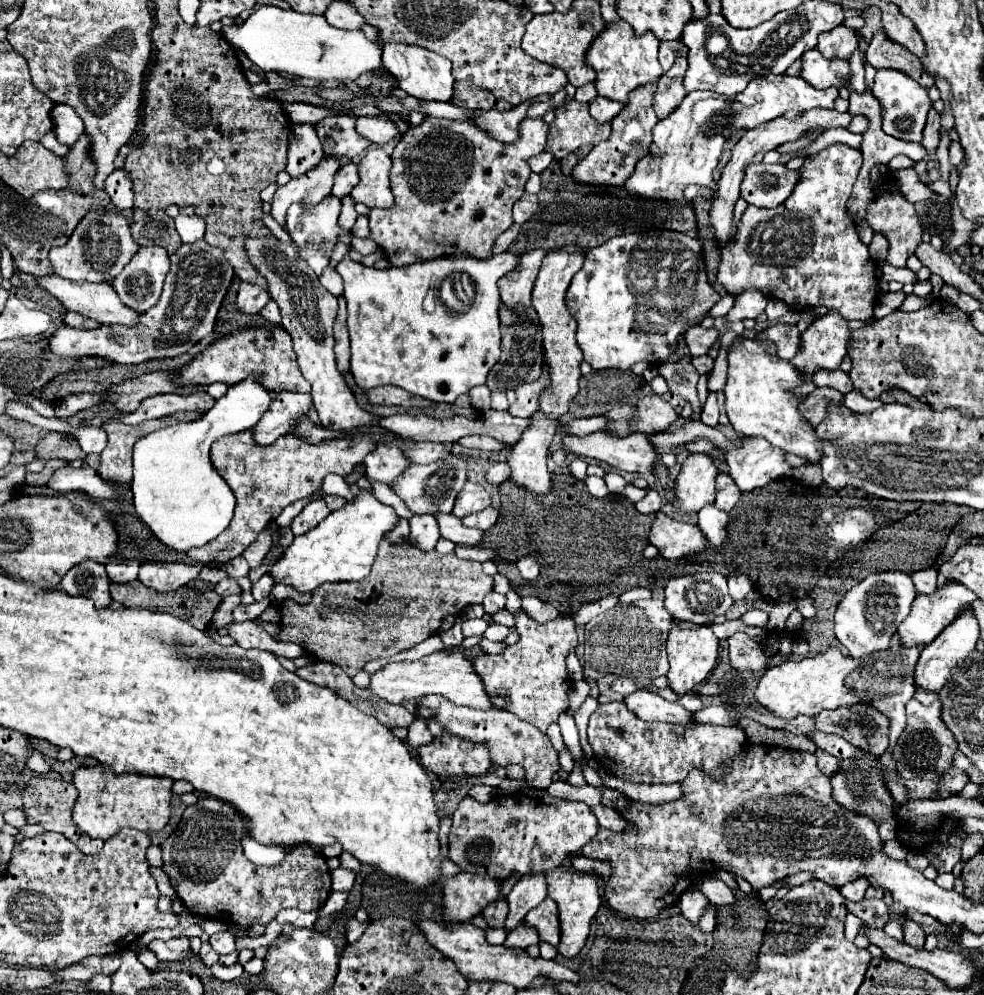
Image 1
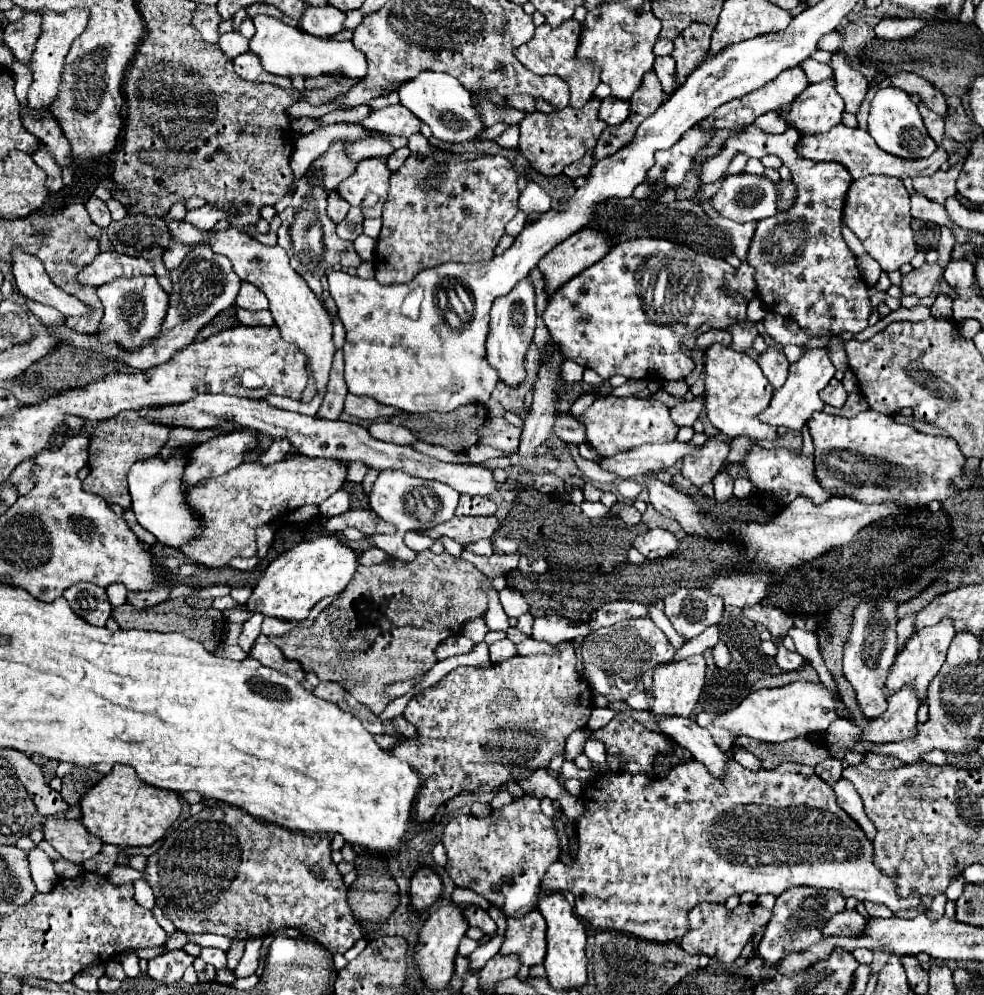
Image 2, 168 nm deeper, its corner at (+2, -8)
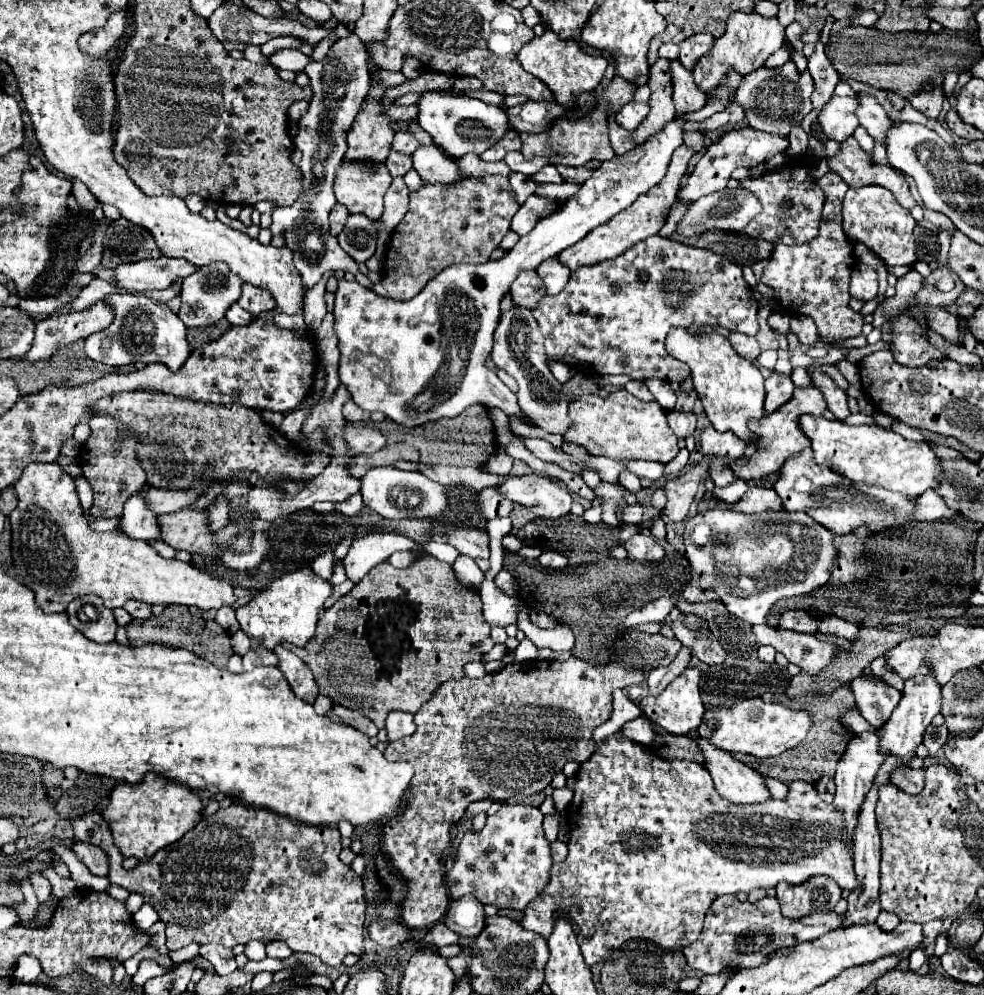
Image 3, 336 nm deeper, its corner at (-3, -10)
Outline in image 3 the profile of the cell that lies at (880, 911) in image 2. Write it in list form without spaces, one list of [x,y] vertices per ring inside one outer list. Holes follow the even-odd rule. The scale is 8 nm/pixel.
[[[882,911],[876,921],[876,925],[882,927],[882,931],[894,931],[898,927],[898,923],[900,923],[900,919],[894,913],[886,913],[886,911]]]

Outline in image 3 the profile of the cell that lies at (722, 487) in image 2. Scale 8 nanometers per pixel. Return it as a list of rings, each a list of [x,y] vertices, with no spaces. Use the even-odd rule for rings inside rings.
[[[720,455],[710,457],[708,469],[710,469],[710,479],[716,483],[716,487],[724,487],[734,481],[734,475],[730,475],[730,469],[728,469],[724,457],[720,457]]]

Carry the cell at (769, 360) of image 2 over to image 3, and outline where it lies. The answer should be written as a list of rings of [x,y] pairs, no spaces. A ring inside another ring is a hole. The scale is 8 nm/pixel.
[[[772,373],[772,377],[766,379],[766,401],[764,401],[764,415],[774,413],[778,407],[782,407],[794,393],[792,379],[786,375]]]

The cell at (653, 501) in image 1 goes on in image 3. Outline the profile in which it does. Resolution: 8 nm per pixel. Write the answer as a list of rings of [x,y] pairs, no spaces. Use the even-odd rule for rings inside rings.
[[[626,505],[622,509],[622,523],[640,523],[642,521],[642,507],[640,505]]]

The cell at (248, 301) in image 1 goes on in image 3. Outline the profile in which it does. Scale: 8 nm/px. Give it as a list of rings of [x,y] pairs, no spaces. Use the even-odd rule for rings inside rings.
[[[250,283],[242,285],[242,297],[238,299],[238,305],[242,309],[246,309],[250,315],[272,311],[276,307],[274,297],[268,289],[262,289],[262,287],[256,287],[256,285],[250,285]]]

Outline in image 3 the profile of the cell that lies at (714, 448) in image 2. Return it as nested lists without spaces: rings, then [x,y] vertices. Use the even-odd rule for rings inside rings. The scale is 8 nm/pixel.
[[[708,425],[702,431],[700,443],[702,443],[704,455],[722,455],[722,457],[730,457],[730,459],[740,459],[746,449],[746,441],[738,439],[732,431],[718,433],[712,425]]]

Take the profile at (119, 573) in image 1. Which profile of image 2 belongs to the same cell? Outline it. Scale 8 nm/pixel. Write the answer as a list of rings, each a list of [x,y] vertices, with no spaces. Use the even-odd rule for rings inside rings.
[[[113,583],[113,585],[107,587],[107,597],[109,597],[109,603],[111,603],[113,607],[125,603],[125,601],[127,601],[127,593],[129,593],[127,587],[125,587],[125,585],[119,585],[119,583]]]

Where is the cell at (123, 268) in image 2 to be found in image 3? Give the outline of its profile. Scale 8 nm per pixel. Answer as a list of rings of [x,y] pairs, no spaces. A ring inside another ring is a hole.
[[[144,259],[138,263],[128,263],[124,267],[114,269],[118,273],[118,287],[130,291],[146,291],[146,289],[168,289],[172,283],[182,281],[184,277],[198,271],[196,265],[186,259]]]

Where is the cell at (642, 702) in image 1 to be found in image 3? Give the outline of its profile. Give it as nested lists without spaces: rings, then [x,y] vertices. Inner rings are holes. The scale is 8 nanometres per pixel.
[[[698,739],[698,745],[706,757],[706,769],[712,775],[714,787],[722,799],[736,805],[766,803],[772,799],[764,777],[752,767],[732,759],[730,753],[716,751],[716,747],[710,747],[710,743],[704,739]]]

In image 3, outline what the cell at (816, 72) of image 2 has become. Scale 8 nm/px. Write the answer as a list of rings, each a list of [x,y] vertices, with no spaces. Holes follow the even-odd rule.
[[[786,63],[782,67],[776,69],[768,69],[762,67],[750,75],[746,75],[740,83],[740,87],[736,89],[736,103],[744,109],[746,113],[746,121],[752,129],[764,131],[764,133],[772,133],[778,137],[788,137],[790,129],[794,125],[800,125],[804,115],[812,111],[812,101],[810,95],[814,91],[814,83],[810,73],[798,73],[794,63]]]

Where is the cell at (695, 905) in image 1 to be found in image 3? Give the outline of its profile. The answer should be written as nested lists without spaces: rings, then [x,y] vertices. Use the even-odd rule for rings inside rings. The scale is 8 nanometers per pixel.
[[[736,895],[718,897],[710,913],[706,915],[704,929],[700,937],[682,949],[688,965],[702,973],[718,975],[724,965],[736,963],[742,967],[760,967],[768,961],[772,953],[784,947],[794,947],[804,941],[818,939],[822,933],[828,933],[842,923],[842,915],[824,913],[824,915],[806,915],[800,919],[784,917],[776,897],[764,897],[758,903],[740,903]]]

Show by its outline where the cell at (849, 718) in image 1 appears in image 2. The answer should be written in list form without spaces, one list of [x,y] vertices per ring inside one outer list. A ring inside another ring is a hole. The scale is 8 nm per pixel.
[[[867,753],[863,757],[863,763],[869,765],[871,769],[877,769],[877,771],[883,771],[883,769],[893,769],[893,767],[901,767],[903,763],[895,757],[885,757],[885,755],[877,755],[877,753]]]

